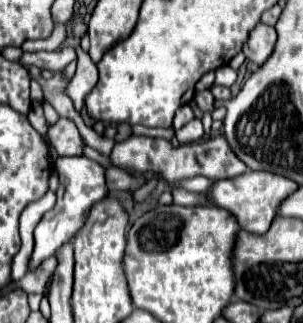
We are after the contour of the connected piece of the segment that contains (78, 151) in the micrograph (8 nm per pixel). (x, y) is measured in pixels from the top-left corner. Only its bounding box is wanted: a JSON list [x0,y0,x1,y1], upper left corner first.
[47,118,85,156]

